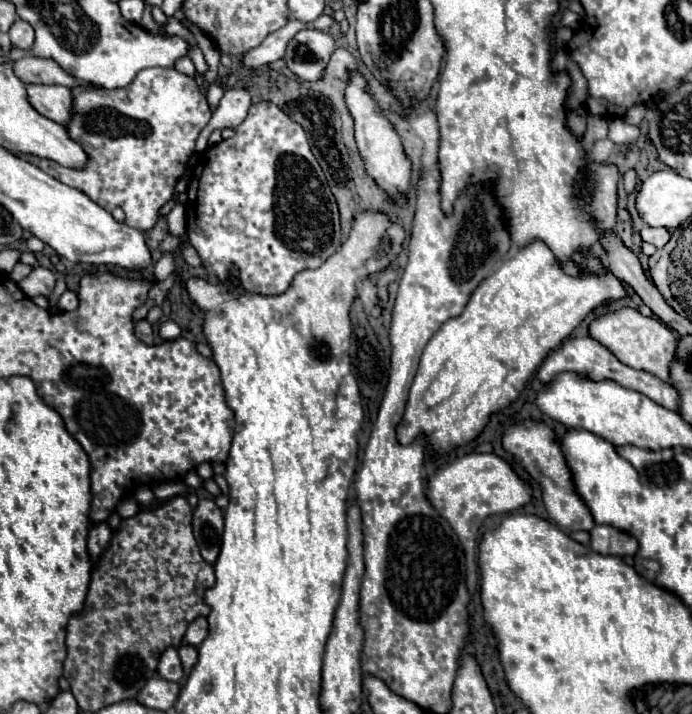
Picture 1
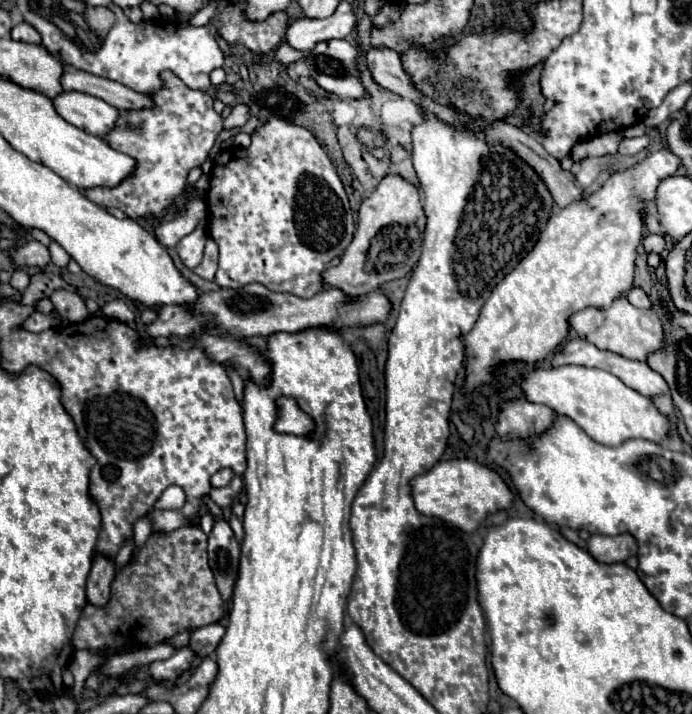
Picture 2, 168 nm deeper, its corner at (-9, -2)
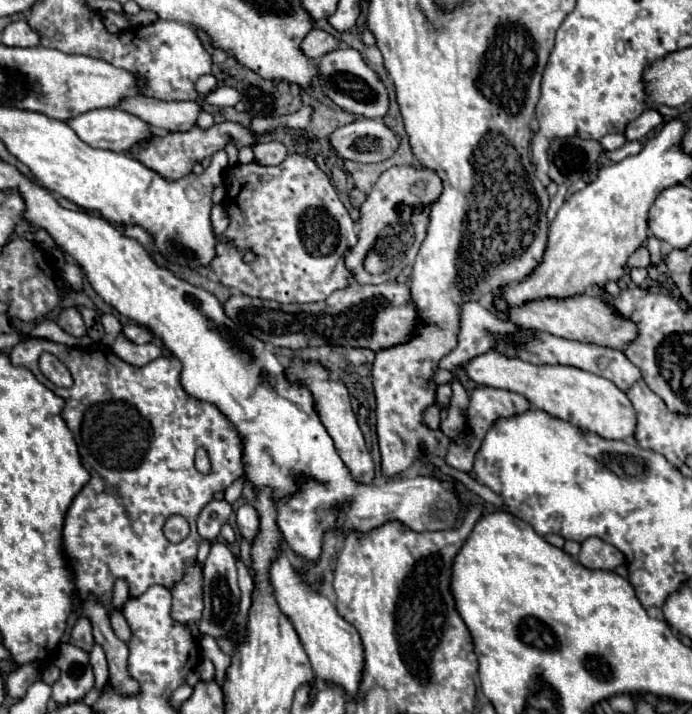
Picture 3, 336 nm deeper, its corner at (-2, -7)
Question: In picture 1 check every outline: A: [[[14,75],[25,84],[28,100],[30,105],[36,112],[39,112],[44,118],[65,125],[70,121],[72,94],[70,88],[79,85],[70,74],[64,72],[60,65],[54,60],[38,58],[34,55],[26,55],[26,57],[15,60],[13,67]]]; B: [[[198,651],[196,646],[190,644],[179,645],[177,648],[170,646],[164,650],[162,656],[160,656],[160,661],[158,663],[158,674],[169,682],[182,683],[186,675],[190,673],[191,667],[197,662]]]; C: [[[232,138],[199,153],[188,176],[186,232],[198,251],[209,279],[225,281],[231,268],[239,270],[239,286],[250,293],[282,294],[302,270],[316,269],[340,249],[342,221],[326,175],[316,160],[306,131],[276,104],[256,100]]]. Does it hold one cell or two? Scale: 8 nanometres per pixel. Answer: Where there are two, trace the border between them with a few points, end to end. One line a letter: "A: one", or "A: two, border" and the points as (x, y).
A: two, border (25, 84), (58, 84), (66, 85), (69, 88)
B: two, border (177, 648), (177, 654), (185, 675)
C: one

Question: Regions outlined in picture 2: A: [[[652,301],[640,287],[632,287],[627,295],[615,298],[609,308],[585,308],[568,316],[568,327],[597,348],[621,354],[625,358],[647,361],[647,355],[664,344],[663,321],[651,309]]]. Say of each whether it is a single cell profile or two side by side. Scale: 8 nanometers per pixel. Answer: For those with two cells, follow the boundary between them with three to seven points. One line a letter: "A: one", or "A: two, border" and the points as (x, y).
A: two, border (625, 295), (637, 307), (650, 309)

